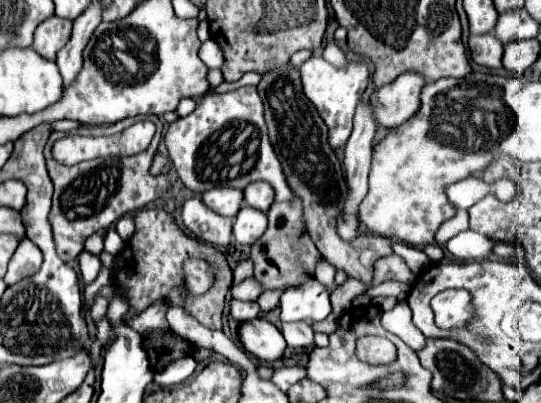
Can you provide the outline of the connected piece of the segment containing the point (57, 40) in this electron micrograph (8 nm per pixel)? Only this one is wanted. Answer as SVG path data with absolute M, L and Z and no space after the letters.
M59 16L47 18L35 30L33 50L43 58L53 60L57 56L57 52L69 42L71 26L73 26L73 22L67 18L59 18Z

